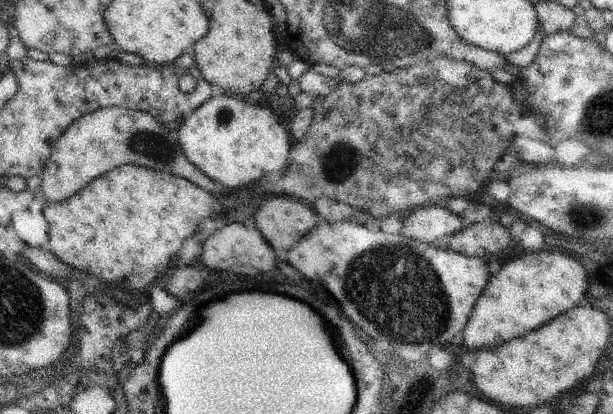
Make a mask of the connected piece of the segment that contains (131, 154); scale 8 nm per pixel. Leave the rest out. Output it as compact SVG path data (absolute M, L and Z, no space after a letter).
M115 105L98 108L69 125L53 146L43 167L39 192L43 192L45 204L63 202L85 188L85 184L89 184L95 176L107 174L123 164L151 166L157 170L161 168L195 182L210 193L215 183L185 158L181 145L173 138L167 125L152 114Z

